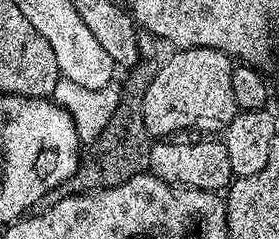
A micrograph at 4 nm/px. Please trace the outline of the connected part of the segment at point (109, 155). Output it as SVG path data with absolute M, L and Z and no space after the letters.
M141 59L134 68L126 70L122 89L117 103L117 111L113 111L113 119L101 131L96 141L90 142L91 149L82 154L77 171L69 180L60 183L53 191L41 195L39 205L43 209L61 203L61 199L76 193L96 193L98 189L112 189L137 175L148 172L151 164L152 138L145 127L143 100L149 83L157 75L159 65L156 62Z

